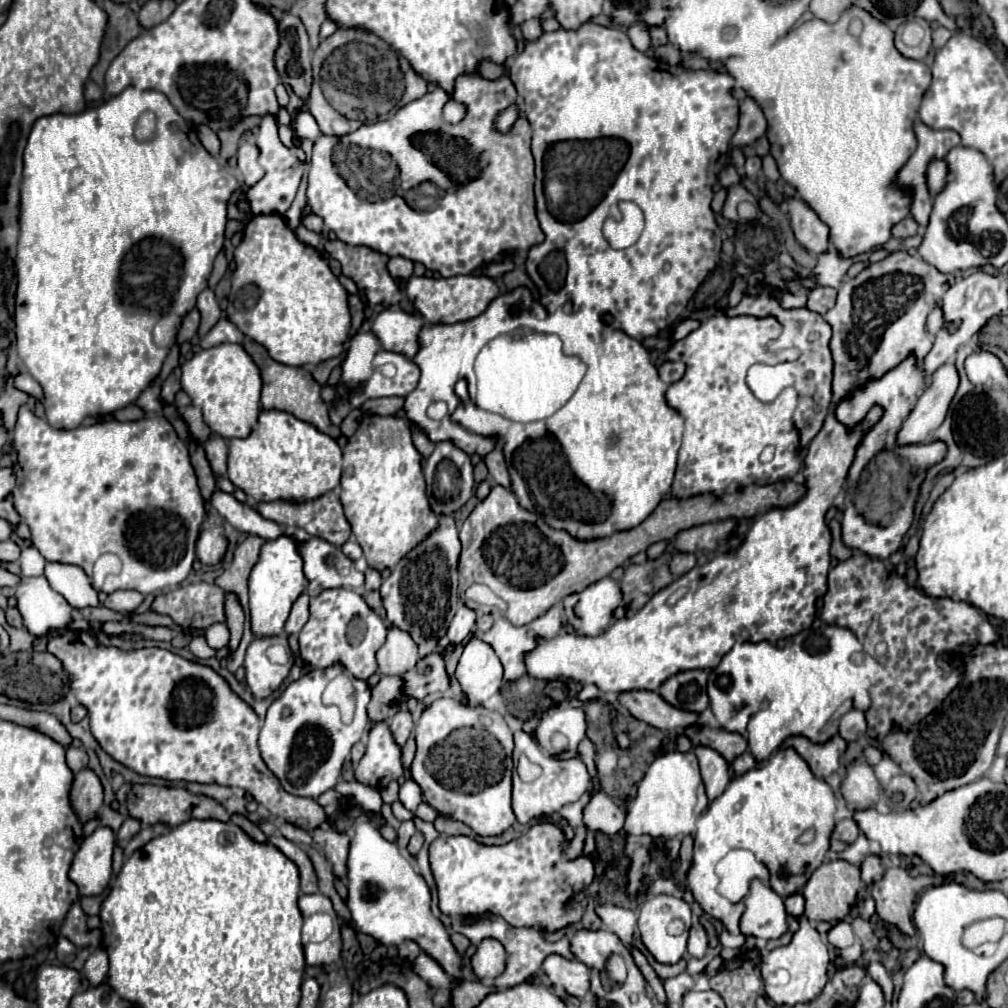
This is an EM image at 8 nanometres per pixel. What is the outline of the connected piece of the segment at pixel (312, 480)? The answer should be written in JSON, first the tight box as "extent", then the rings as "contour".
{"extent":[227,410,343,502],"contour":[[[263,410],[249,438],[231,438],[227,444],[227,478],[255,502],[273,502],[275,498],[295,498],[295,502],[301,502],[339,486],[343,460],[339,444],[289,412]]]}

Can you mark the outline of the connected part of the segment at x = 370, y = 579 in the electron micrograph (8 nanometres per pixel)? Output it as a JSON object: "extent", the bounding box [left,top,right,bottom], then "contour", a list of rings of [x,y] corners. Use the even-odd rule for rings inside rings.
{"extent":[363,568,381,590],"contour":[[[367,568],[365,570],[365,584],[363,584],[363,588],[365,590],[377,590],[379,586],[381,586],[381,574],[377,570],[373,570],[373,568]]]}

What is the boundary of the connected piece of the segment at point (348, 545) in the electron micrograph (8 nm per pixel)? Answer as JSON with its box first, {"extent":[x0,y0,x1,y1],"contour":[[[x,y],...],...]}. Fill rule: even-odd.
{"extent":[341,538,363,560],"contour":[[[349,538],[343,546],[341,546],[341,550],[343,550],[343,554],[347,556],[347,558],[351,558],[351,560],[359,560],[361,556],[363,556],[363,552],[361,552],[361,546],[353,540],[353,538]]]}

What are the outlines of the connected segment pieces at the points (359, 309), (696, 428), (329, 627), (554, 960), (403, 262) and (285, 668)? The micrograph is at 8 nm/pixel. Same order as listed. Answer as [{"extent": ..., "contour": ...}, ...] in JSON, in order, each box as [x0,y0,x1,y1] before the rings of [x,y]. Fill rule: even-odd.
[{"extent":[349,296,365,336],"contour":[[[349,296],[349,308],[351,308],[351,318],[353,318],[353,328],[351,328],[351,336],[353,336],[361,330],[361,324],[365,320],[363,302],[359,300],[359,296]]]},{"extent":[655,314,803,498],"contour":[[[715,314],[709,320],[701,322],[701,326],[689,332],[683,340],[673,342],[659,354],[655,362],[657,366],[663,362],[683,362],[687,366],[685,376],[679,382],[671,384],[665,394],[667,404],[673,410],[677,410],[679,416],[685,420],[683,444],[679,448],[677,472],[671,486],[673,498],[691,498],[701,494],[733,494],[751,484],[795,478],[801,472],[803,452],[799,430],[793,424],[793,412],[799,402],[799,392],[795,388],[785,388],[773,402],[761,402],[753,396],[751,388],[745,382],[747,370],[753,364],[775,366],[779,362],[793,362],[801,356],[801,352],[795,348],[769,352],[767,342],[775,340],[779,334],[781,324],[773,316],[755,318],[755,316]]]},{"extent":[299,588,387,680],"contour":[[[345,588],[323,590],[311,602],[311,618],[303,626],[299,634],[299,656],[315,666],[331,666],[333,662],[341,662],[351,674],[359,680],[367,680],[377,672],[375,652],[383,646],[387,636],[387,626],[379,614],[375,614],[361,594]],[[347,626],[349,626],[349,642],[347,642]]]},{"extent":[541,954,589,998],"contour":[[[551,954],[541,968],[551,982],[561,984],[571,996],[583,998],[589,992],[589,968],[583,962]]]},{"extent":[387,256,413,280],"contour":[[[395,256],[395,258],[389,258],[387,270],[389,270],[389,274],[391,274],[393,278],[403,278],[403,280],[407,280],[407,278],[413,274],[413,262],[407,260],[407,258]]]},{"extent":[243,636,291,698],"contour":[[[263,636],[263,638],[255,638],[247,648],[243,666],[245,666],[247,684],[249,684],[251,692],[255,694],[255,698],[267,698],[273,690],[277,690],[291,668],[291,662],[289,664],[271,664],[269,662],[269,658],[265,656],[265,650],[271,644],[287,646],[287,640],[283,636]]]}]

